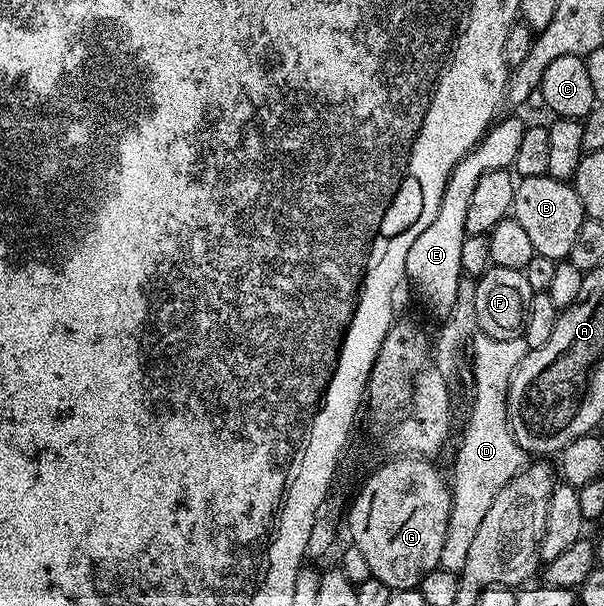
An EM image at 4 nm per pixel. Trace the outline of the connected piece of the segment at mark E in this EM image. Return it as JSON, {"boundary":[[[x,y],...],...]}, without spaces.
{"boundary":[[[510,116],[487,130],[485,137],[454,166],[446,182],[440,208],[431,224],[416,236],[416,241],[408,248],[405,260],[405,281],[410,282],[418,302],[437,320],[445,320],[456,307],[456,294],[463,278],[460,264],[461,249],[467,240],[466,224],[469,201],[476,190],[481,176],[488,171],[504,170],[513,167],[515,156],[519,152],[521,141],[526,131],[525,121],[512,120]]]}

